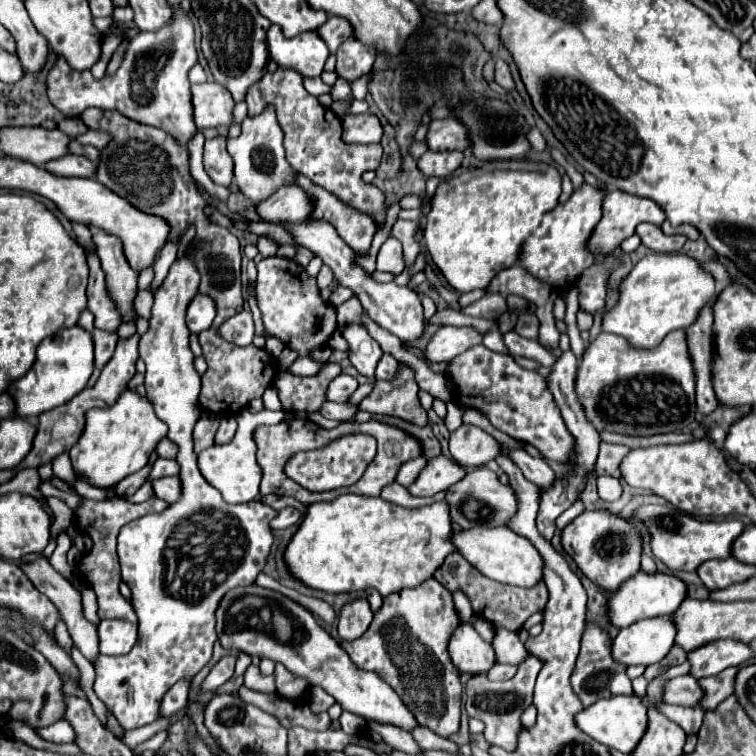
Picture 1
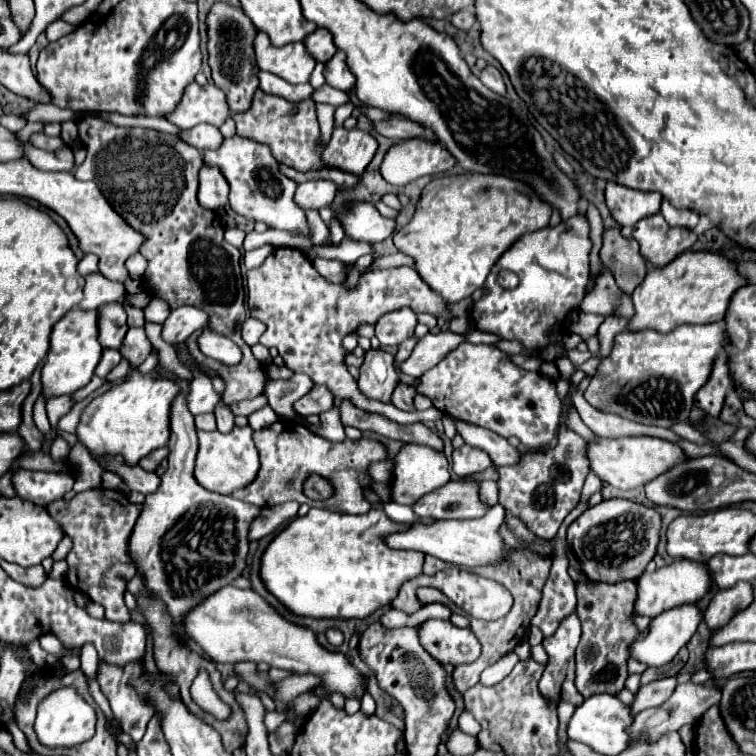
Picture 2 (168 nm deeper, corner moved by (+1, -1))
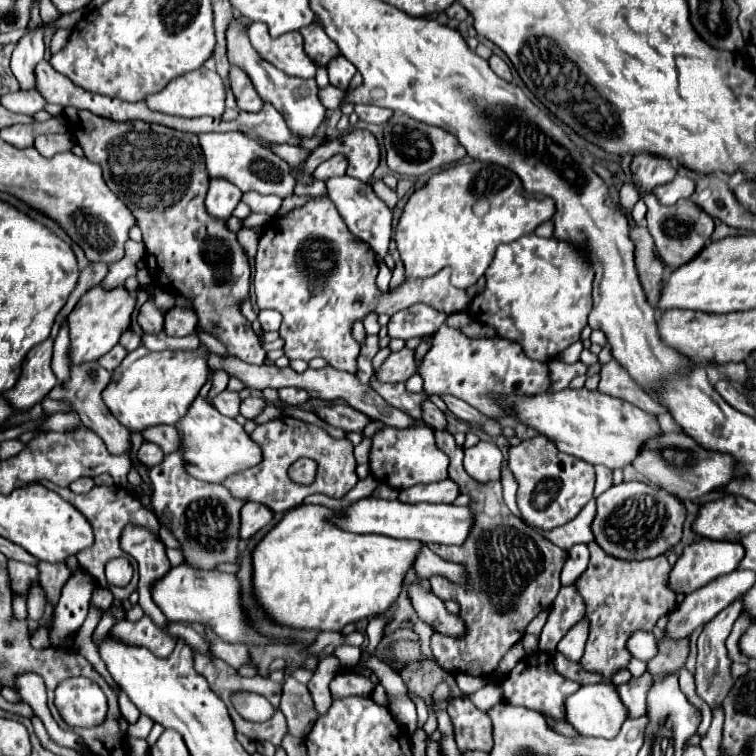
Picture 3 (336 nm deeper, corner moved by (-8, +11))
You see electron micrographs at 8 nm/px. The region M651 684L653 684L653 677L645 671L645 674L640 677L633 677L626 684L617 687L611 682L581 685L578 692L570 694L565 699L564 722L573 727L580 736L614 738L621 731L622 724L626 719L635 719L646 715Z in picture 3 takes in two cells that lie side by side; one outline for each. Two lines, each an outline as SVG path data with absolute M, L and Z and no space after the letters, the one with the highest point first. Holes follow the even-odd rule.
M645 671L645 674L640 677L633 677L626 684L617 686L617 694L627 709L628 718L635 719L646 715L651 684L653 684L653 677Z
M611 682L581 685L578 692L567 696L564 710L564 722L573 727L580 736L614 738L621 731L624 721L628 719L627 709L617 694L617 687Z

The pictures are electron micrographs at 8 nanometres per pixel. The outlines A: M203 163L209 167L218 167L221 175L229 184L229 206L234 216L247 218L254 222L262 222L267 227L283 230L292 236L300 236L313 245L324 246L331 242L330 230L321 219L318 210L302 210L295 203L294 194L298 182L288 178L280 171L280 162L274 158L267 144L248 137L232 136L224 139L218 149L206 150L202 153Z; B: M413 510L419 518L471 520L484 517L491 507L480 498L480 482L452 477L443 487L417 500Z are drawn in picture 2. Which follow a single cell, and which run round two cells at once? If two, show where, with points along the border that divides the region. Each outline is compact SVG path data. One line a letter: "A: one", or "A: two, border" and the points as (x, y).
A: two, border (304, 210), (303, 213), (311, 232), (310, 240)
B: one

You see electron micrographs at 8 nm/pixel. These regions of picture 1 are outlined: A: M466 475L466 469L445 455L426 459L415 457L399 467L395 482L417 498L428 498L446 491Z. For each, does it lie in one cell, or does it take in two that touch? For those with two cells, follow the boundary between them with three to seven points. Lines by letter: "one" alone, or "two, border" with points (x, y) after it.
A: two, border (426, 459), (416, 477), (406, 488)

